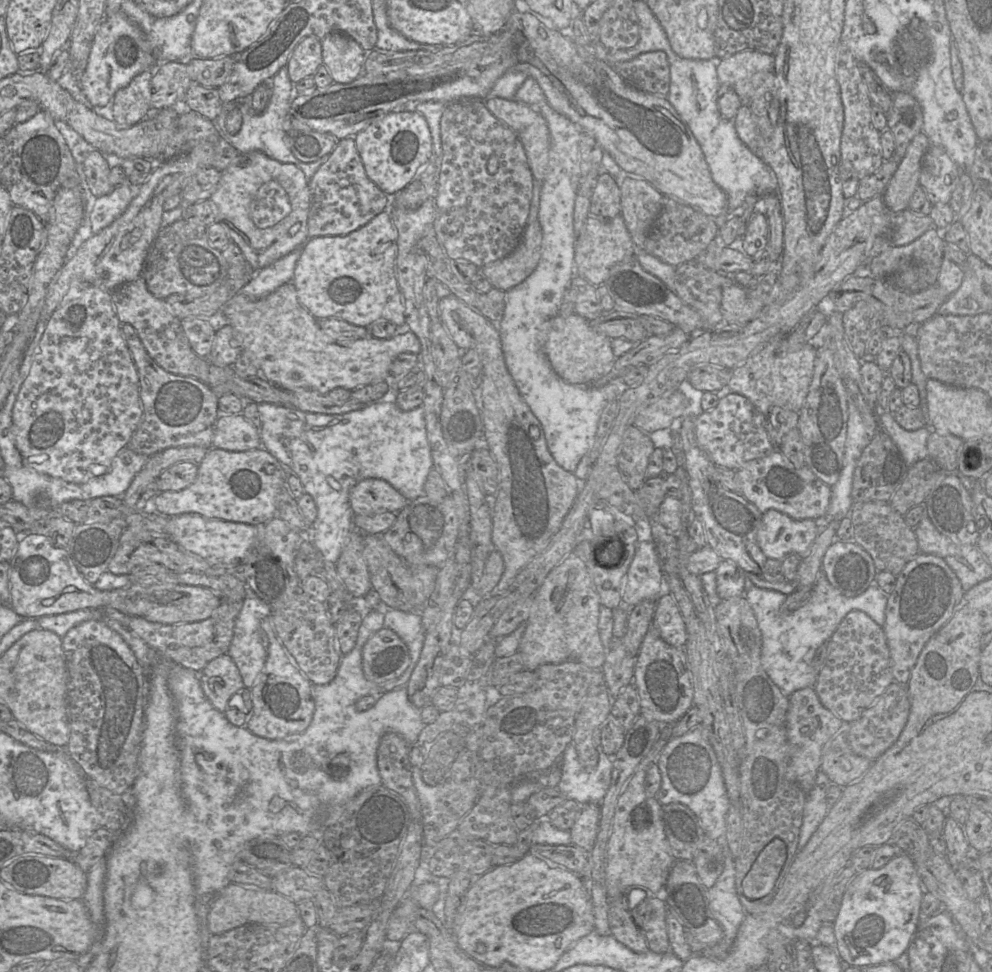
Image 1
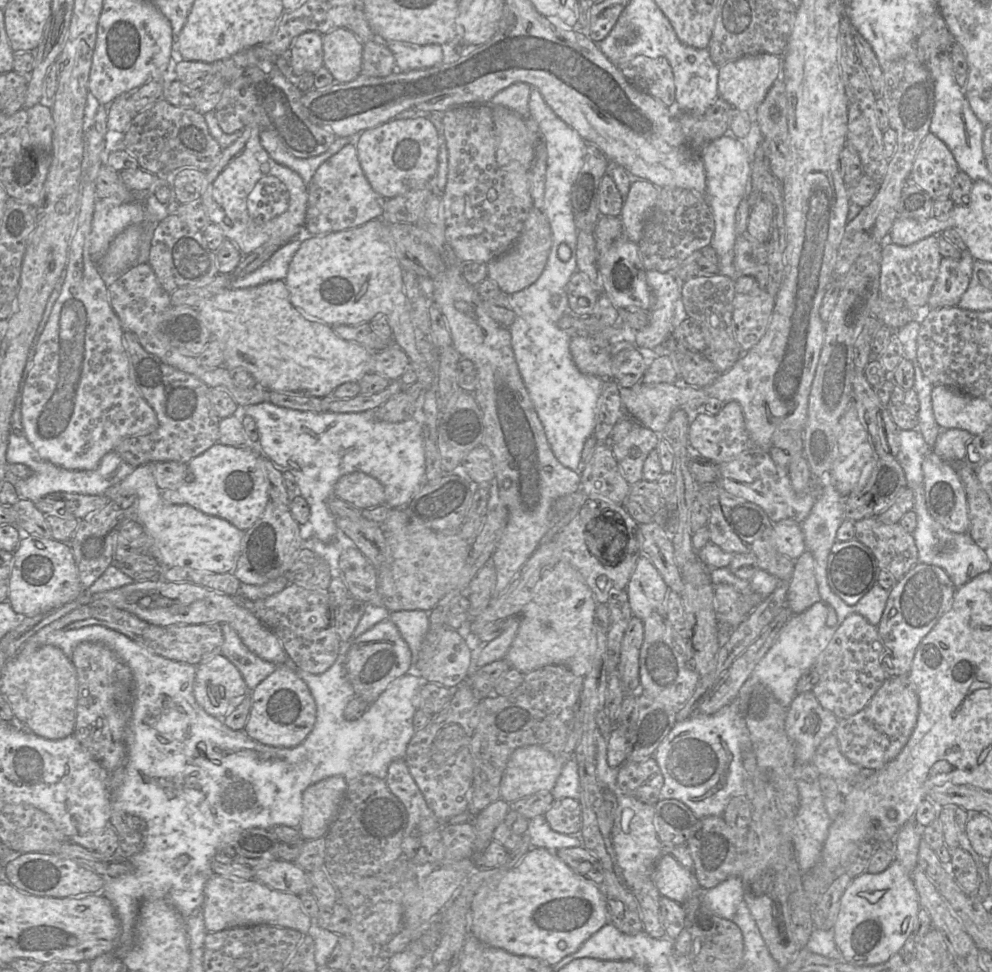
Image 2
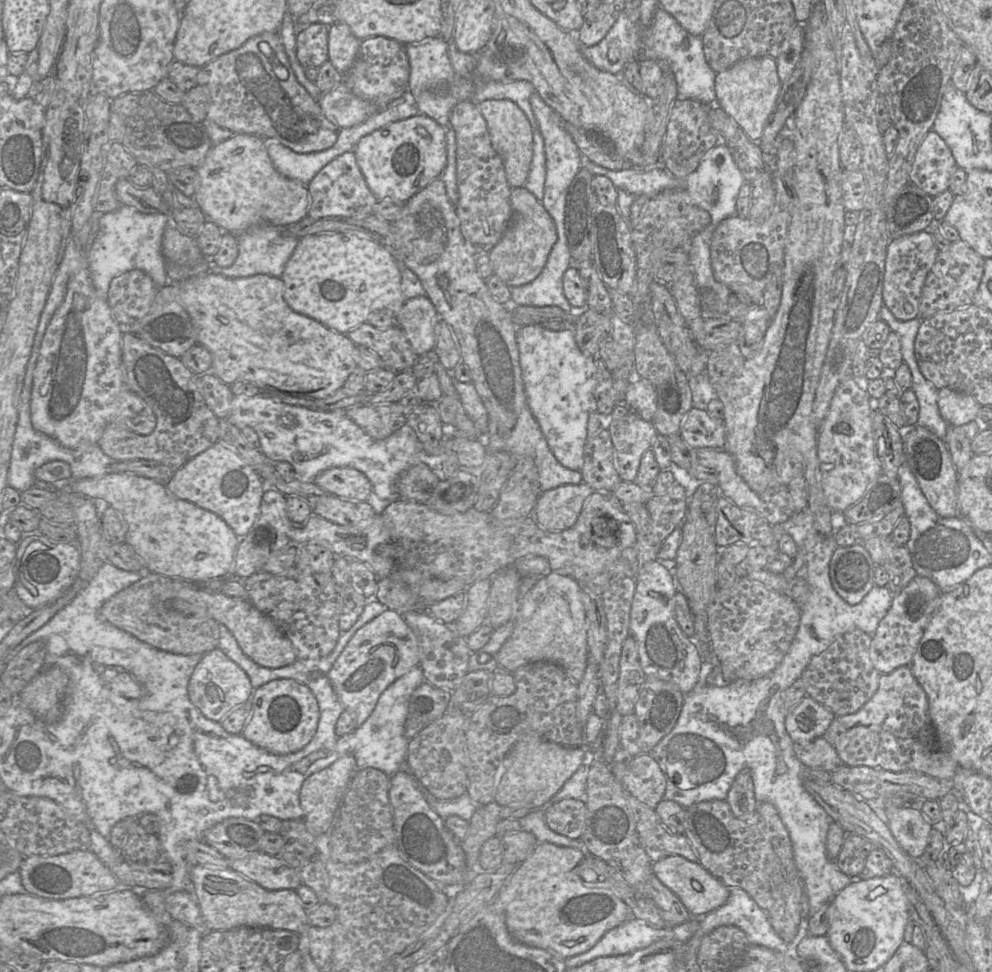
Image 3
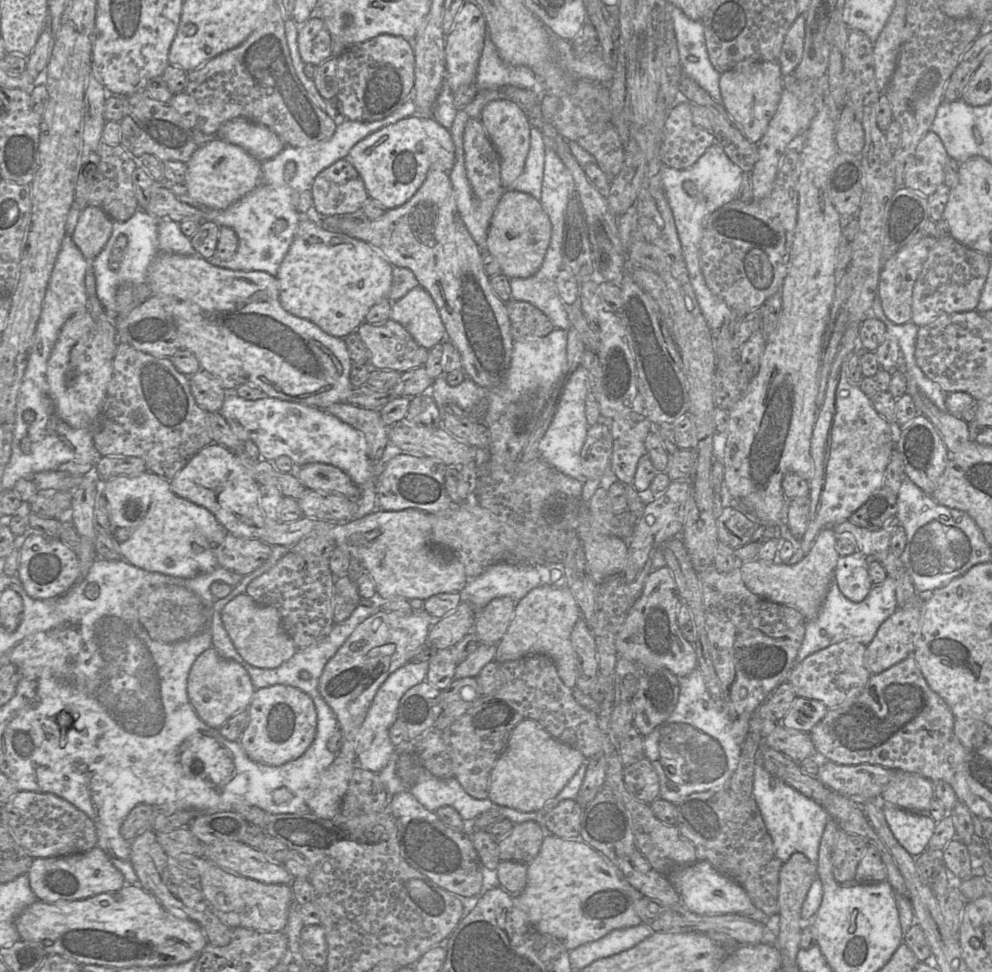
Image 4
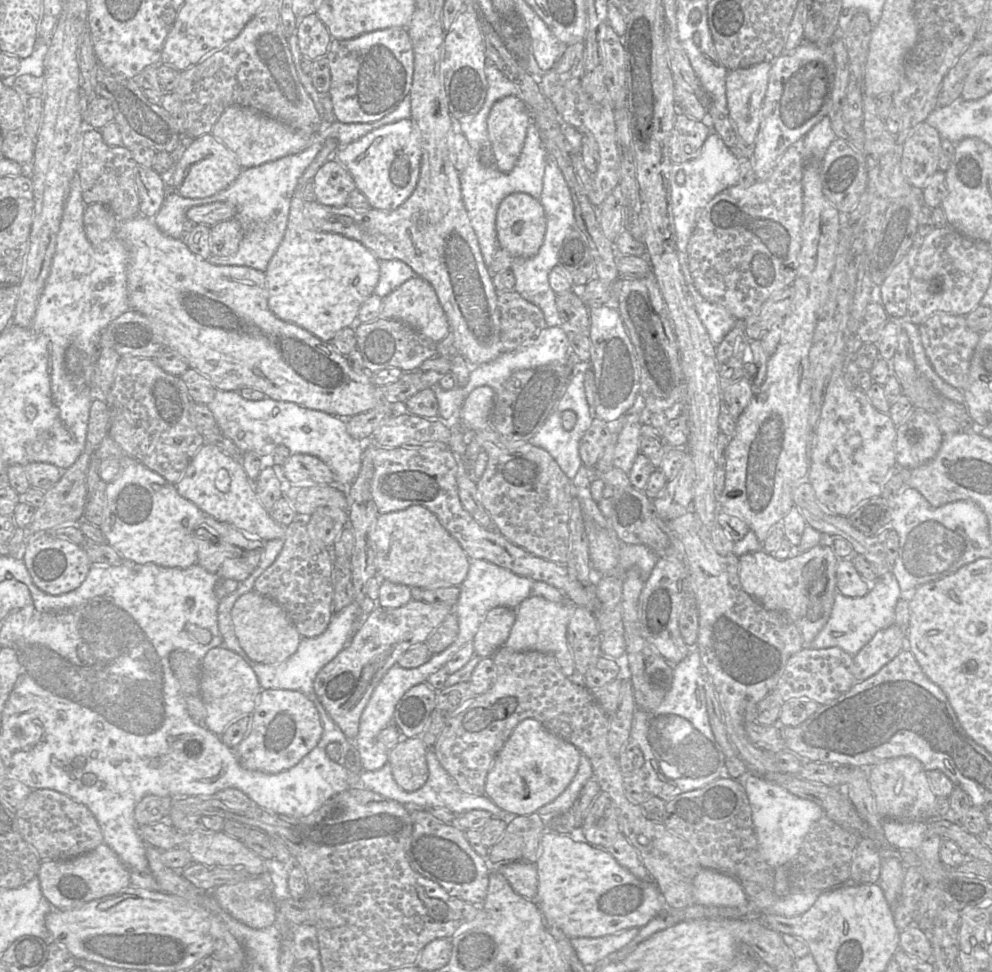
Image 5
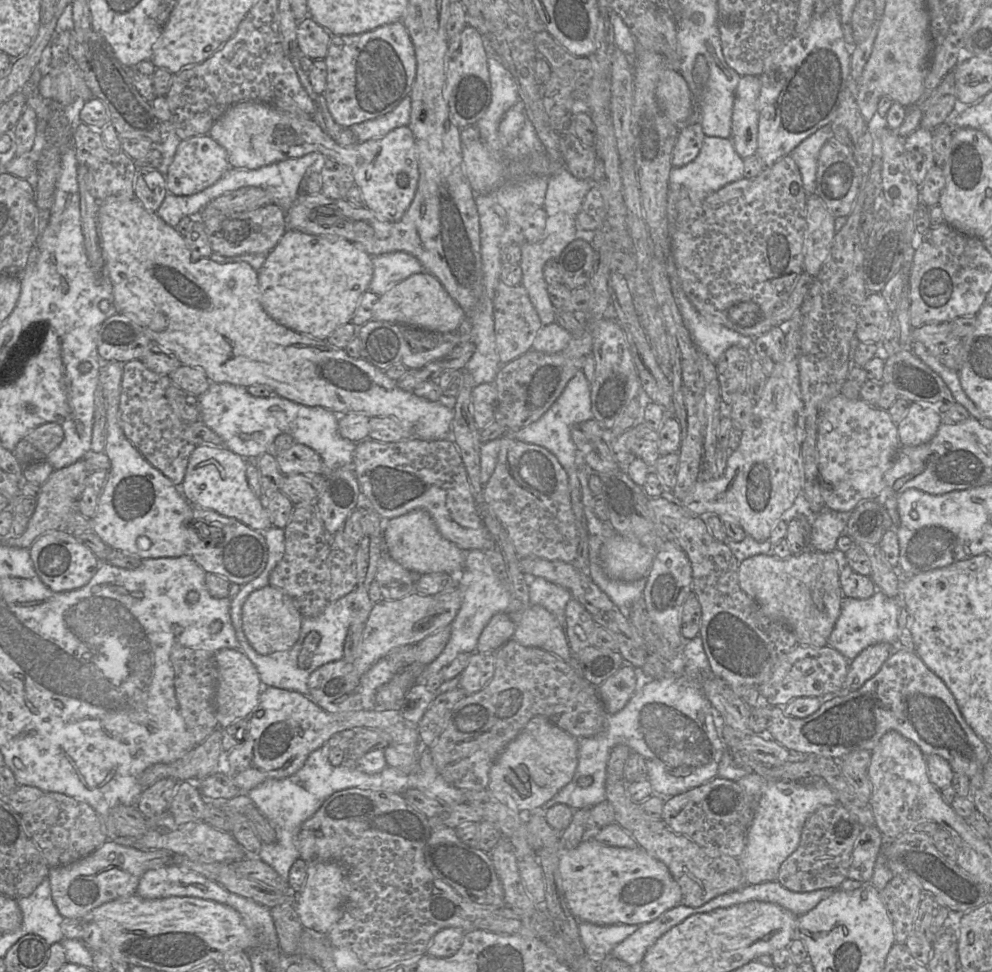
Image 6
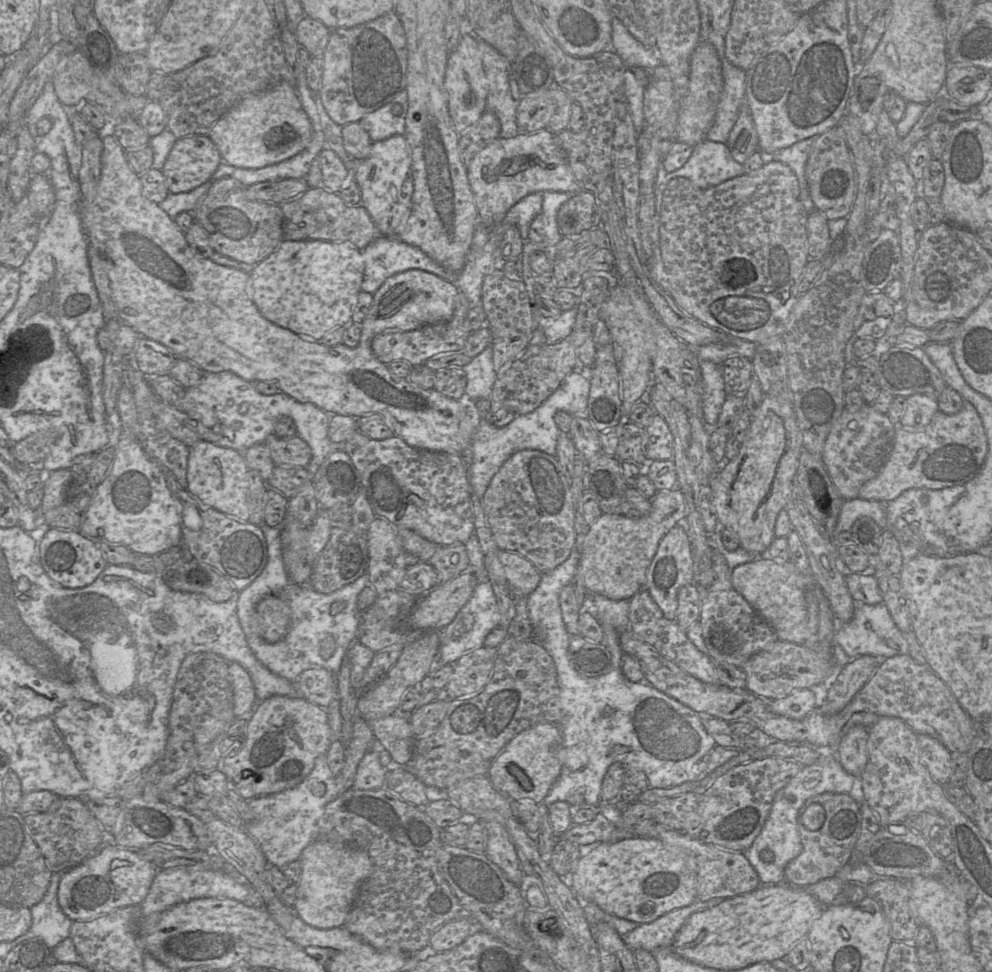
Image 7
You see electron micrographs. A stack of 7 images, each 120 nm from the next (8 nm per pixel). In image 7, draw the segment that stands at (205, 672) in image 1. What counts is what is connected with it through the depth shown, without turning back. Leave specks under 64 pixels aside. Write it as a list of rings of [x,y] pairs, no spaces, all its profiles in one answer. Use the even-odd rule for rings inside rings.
[[[230,662],[228,671],[233,690],[234,714],[237,718],[252,711],[258,699],[251,677],[243,666],[237,662]]]

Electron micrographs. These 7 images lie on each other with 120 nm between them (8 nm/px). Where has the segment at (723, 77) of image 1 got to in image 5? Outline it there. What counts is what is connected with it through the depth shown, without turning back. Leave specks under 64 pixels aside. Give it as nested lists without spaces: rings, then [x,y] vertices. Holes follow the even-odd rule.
[[[771,63],[728,71],[726,99],[729,117],[748,146],[753,146],[760,127]]]

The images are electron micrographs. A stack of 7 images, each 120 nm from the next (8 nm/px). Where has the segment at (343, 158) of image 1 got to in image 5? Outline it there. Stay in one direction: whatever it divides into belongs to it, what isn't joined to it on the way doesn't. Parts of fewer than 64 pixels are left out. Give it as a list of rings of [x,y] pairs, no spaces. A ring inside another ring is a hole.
[[[336,160],[324,164],[314,176],[313,182],[315,200],[327,206],[347,205],[349,195],[356,189],[351,174]]]

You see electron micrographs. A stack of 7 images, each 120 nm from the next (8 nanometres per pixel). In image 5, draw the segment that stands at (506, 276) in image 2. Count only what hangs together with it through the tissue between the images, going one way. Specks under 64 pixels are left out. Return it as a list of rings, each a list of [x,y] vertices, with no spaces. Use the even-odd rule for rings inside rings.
[[[516,192],[506,196],[500,203],[496,216],[496,233],[499,249],[508,251],[513,257],[529,258],[541,247],[546,232],[546,216],[540,202],[529,194]]]

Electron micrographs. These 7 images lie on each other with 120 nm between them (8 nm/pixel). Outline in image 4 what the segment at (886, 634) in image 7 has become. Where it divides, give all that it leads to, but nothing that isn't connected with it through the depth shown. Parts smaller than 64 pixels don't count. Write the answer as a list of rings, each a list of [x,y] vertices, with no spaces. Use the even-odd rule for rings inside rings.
[[[889,576],[878,585],[873,585],[867,597],[855,603],[847,599],[833,581],[817,616],[806,622],[803,642],[798,651],[795,665],[807,656],[832,644],[848,640],[868,645],[881,624],[898,608],[896,601],[896,584]]]

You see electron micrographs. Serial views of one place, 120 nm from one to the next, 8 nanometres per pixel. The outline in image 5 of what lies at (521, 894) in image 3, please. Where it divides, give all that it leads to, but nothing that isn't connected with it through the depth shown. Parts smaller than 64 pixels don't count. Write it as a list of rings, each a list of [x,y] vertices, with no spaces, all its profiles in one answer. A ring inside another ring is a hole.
[[[546,830],[535,862],[538,874],[536,904],[547,925],[555,925],[570,939],[601,937],[627,928],[641,928],[665,909],[662,894],[653,881],[638,879],[605,849],[573,840],[569,834]]]

